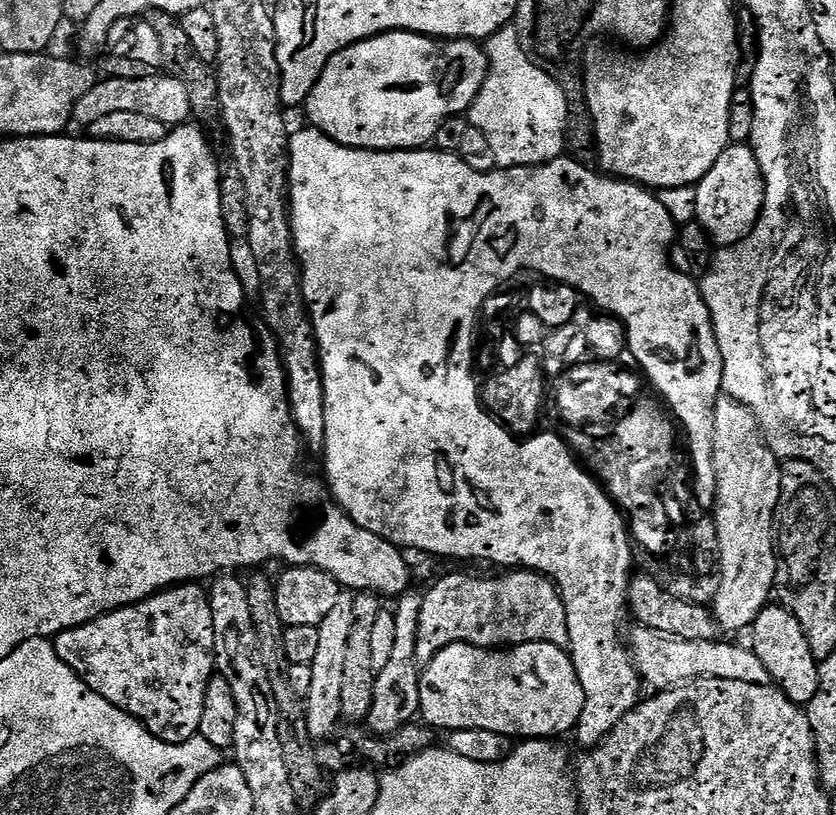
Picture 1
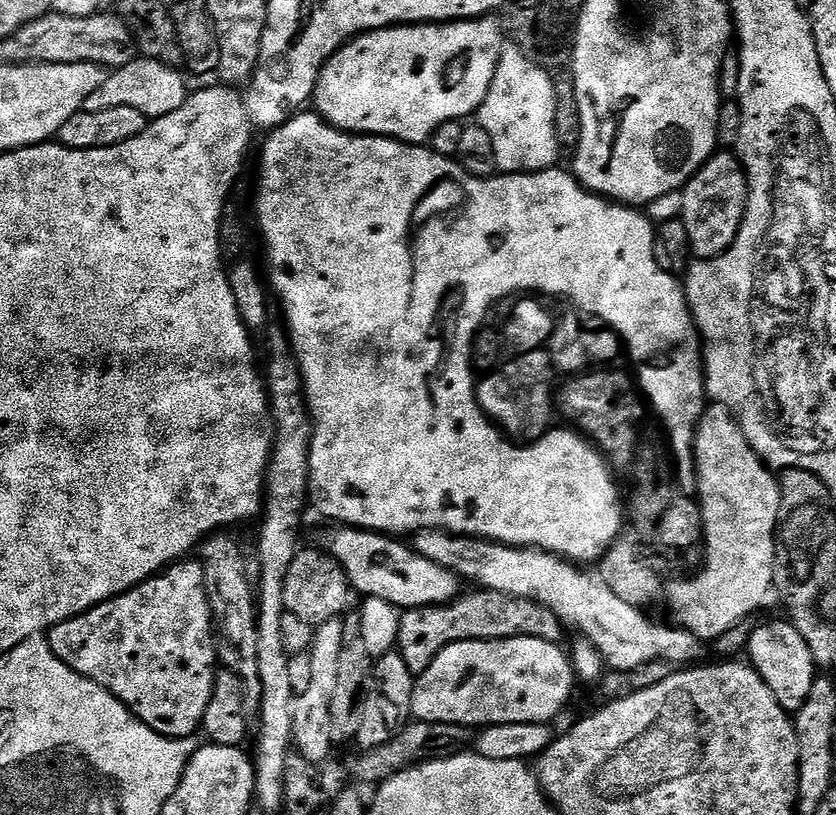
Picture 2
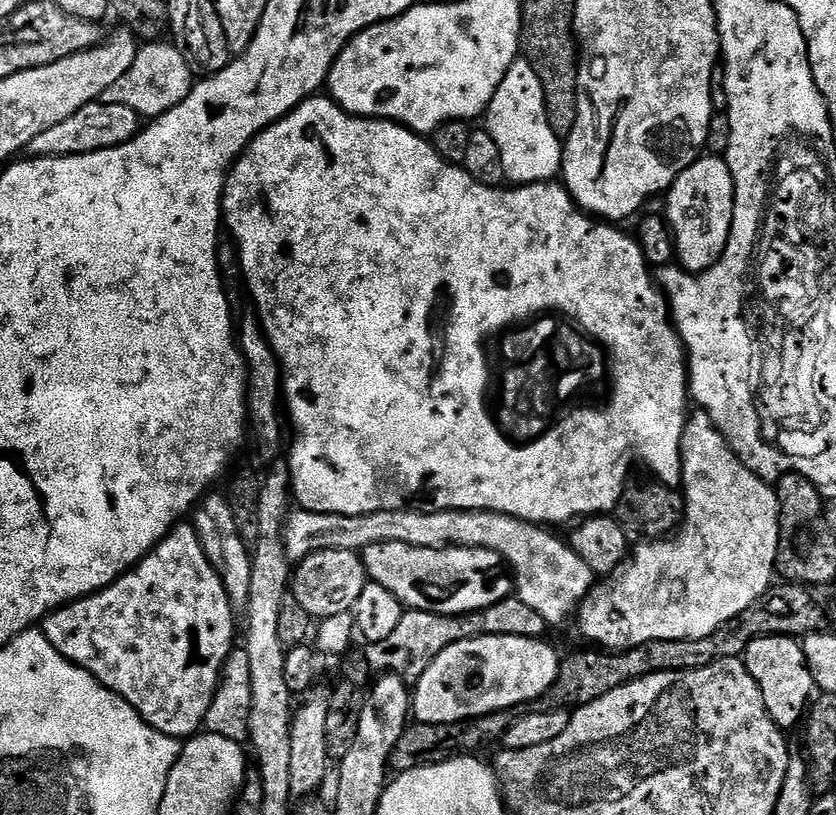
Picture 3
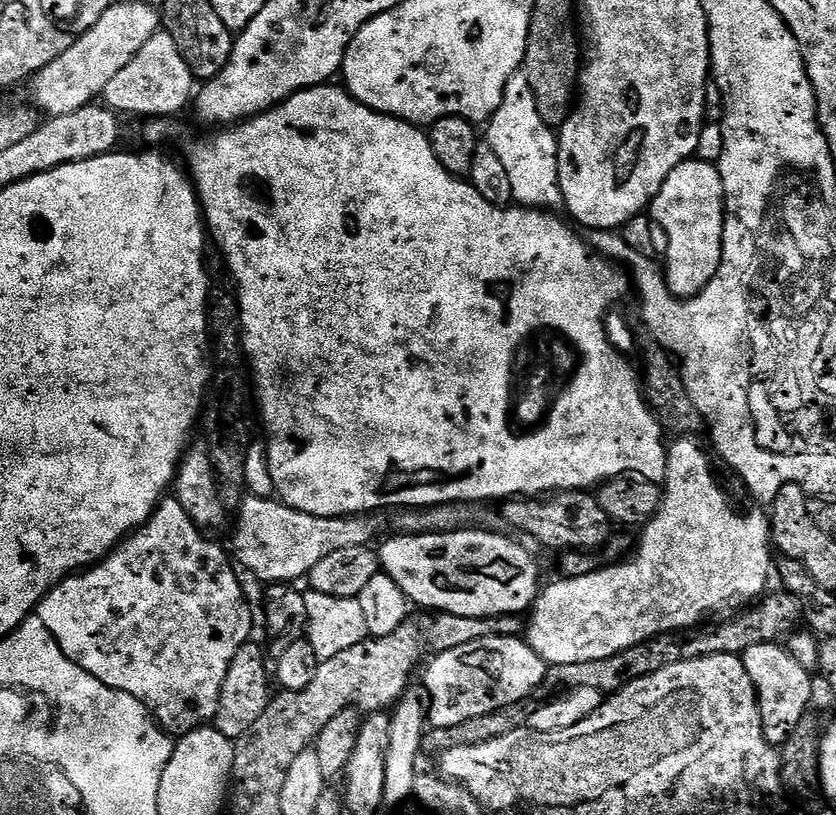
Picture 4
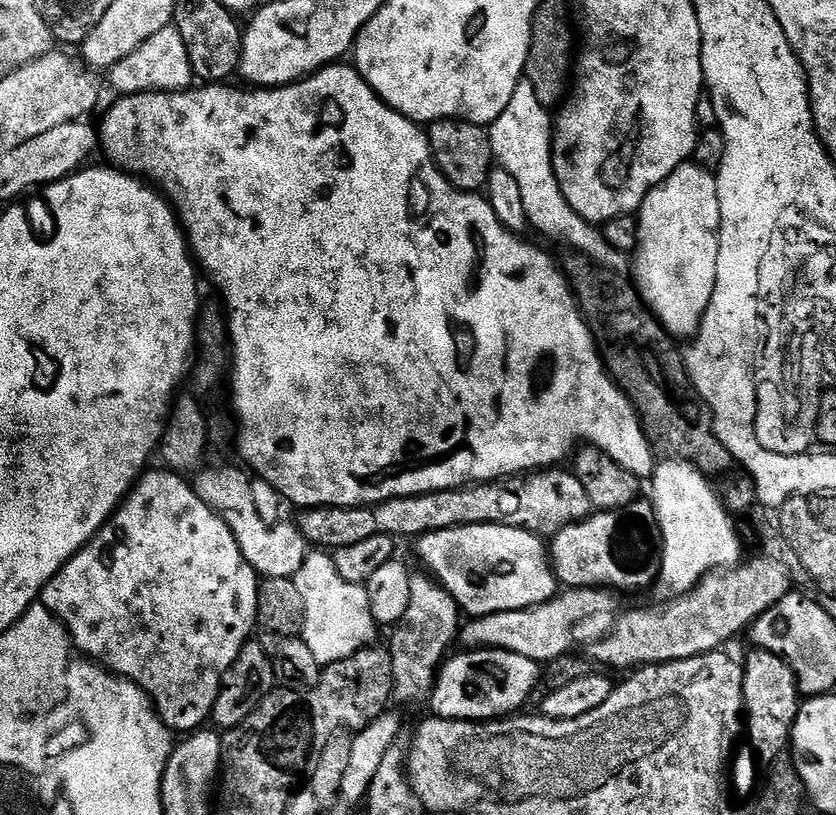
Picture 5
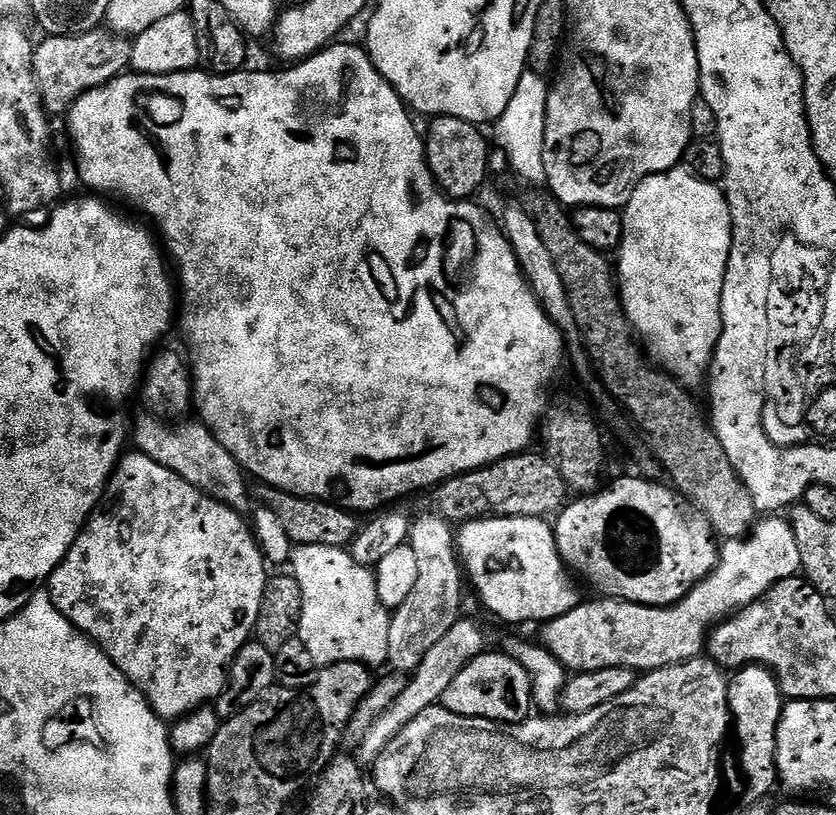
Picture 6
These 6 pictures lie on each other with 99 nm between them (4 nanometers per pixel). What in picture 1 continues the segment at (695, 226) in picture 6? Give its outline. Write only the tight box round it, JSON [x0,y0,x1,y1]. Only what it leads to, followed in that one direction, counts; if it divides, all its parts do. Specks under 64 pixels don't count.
[695,143,764,249]

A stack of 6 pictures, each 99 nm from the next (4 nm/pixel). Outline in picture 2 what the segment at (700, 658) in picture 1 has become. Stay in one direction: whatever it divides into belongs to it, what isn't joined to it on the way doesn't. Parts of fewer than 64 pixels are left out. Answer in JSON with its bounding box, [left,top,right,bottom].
[410,528,702,672]

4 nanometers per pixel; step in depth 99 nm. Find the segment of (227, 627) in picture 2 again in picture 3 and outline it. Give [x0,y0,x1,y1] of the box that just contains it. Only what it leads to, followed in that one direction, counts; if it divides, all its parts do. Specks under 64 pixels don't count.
[190,490,252,609]

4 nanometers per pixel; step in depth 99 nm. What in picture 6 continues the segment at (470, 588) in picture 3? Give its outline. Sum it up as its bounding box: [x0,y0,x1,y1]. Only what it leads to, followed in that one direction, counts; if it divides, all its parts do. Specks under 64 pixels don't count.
[456,516,582,624]

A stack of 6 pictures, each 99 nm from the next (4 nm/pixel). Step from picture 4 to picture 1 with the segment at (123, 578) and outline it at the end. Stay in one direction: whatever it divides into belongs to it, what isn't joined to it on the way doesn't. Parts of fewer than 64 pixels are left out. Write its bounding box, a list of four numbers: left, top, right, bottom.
[54,583,216,744]

